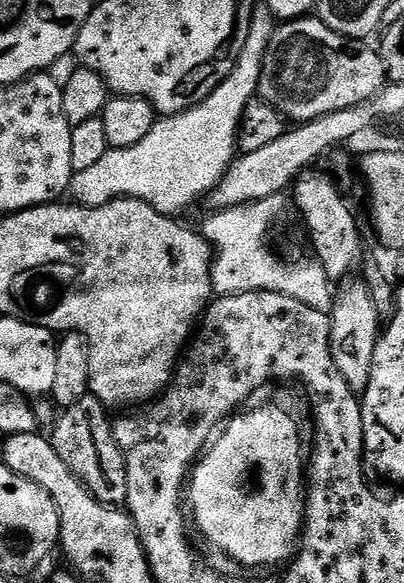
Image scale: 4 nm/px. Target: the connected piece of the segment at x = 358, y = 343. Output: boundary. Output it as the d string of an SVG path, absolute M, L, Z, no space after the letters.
M352 281L340 286L334 311L328 319L335 367L339 367L339 375L343 375L349 390L360 395L371 379L371 358L375 355L375 343L383 328L383 321L373 303L370 286L361 281Z

